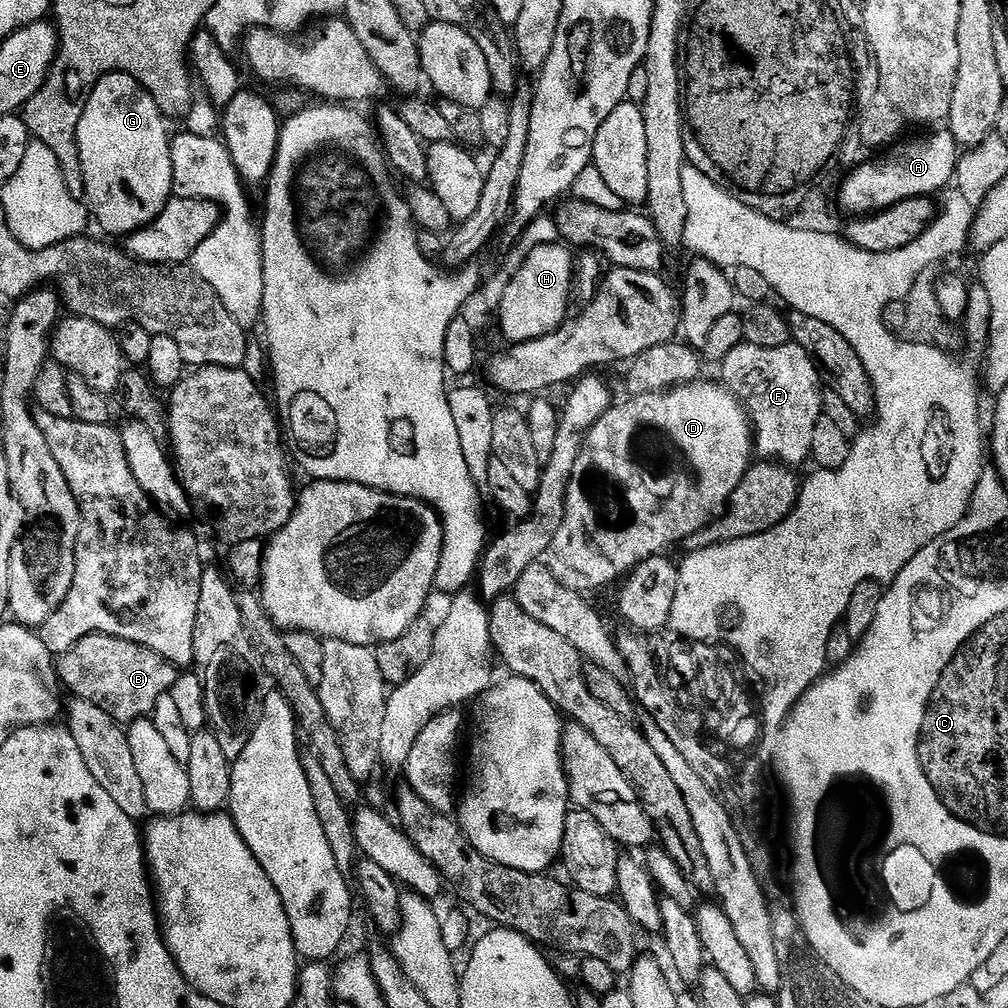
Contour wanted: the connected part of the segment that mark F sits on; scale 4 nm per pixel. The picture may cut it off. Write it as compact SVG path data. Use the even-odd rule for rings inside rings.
M745 342L734 350L730 350L728 355L723 357L722 364L724 364L725 376L723 379L729 385L737 384L732 386L738 389L739 395L746 401L747 411L754 423L755 451L759 455L761 452L764 455L761 457L769 461L789 466L797 466L796 464L804 464L810 460L815 446L815 430L818 422L825 415L824 394L826 391L825 385L820 385L822 372L812 353L795 343L763 348Z

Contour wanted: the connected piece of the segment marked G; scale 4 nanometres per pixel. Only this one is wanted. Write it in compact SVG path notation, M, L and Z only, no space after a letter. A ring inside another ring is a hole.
M107 72L107 74L98 82L93 90L88 104L85 106L84 116L81 118L79 128L79 163L84 164L84 174L88 178L88 192L92 195L92 200L96 203L96 212L94 208L94 216L100 219L100 224L108 232L124 232L123 234L131 234L137 232L140 228L146 228L149 224L154 223L164 212L169 200L174 196L175 166L172 164L172 142L173 137L168 134L168 120L165 109L159 100L144 87L143 83L137 77L131 76L128 72Z

